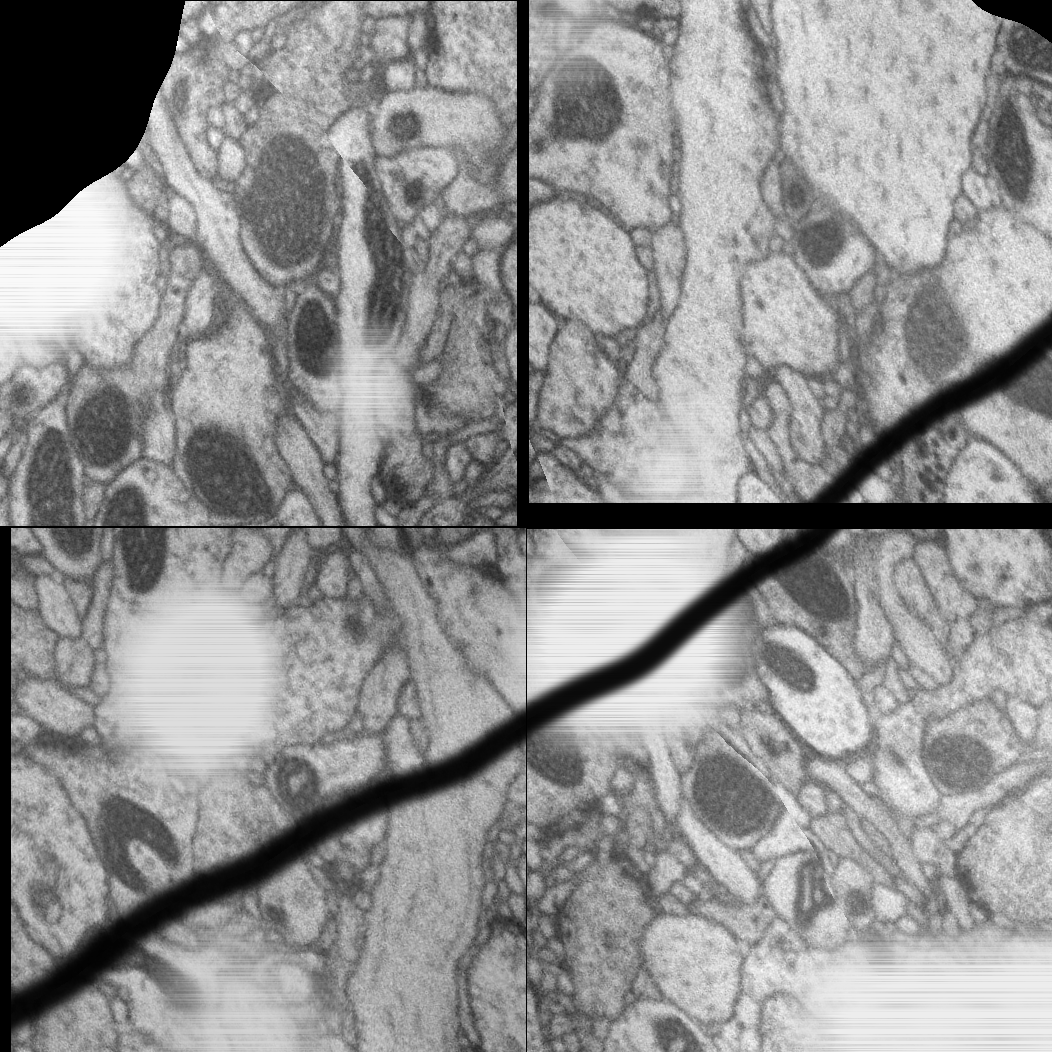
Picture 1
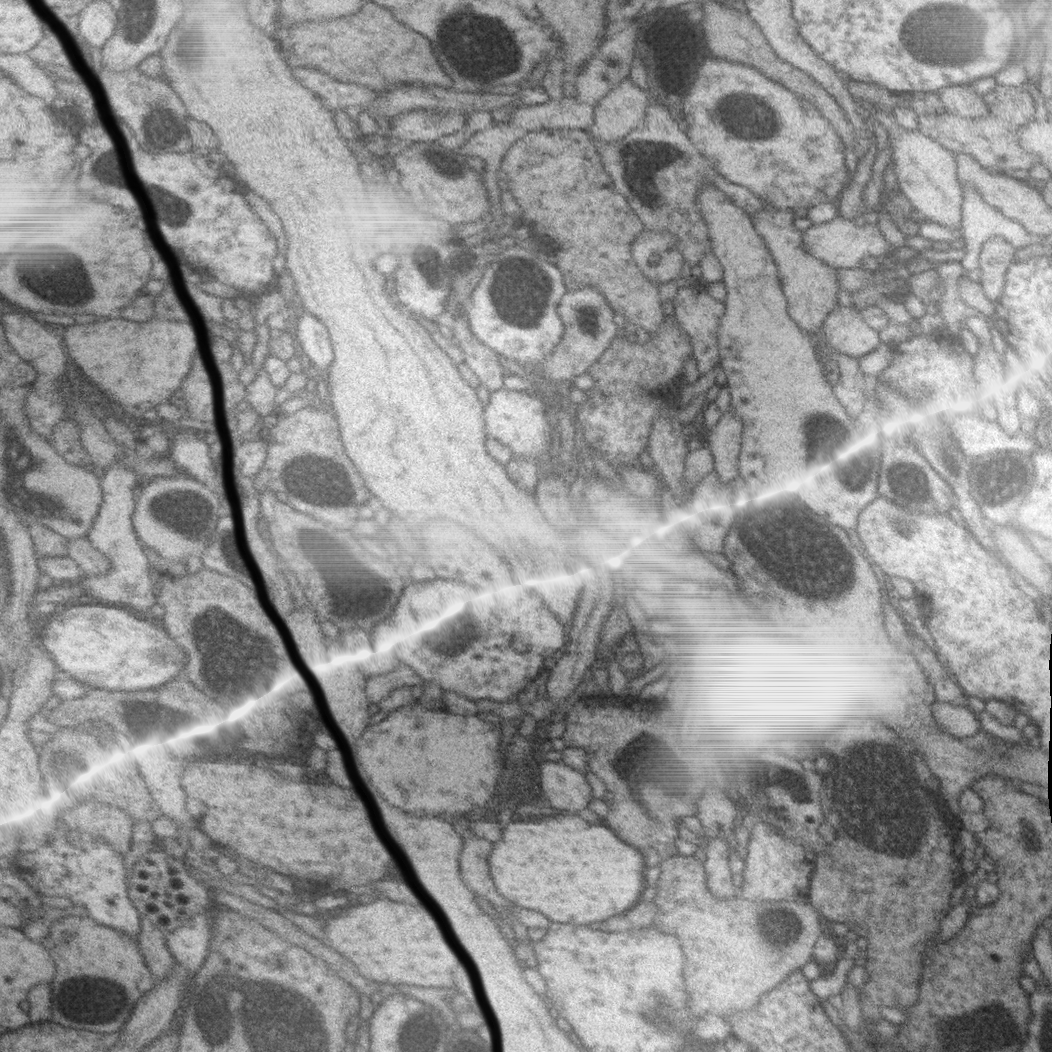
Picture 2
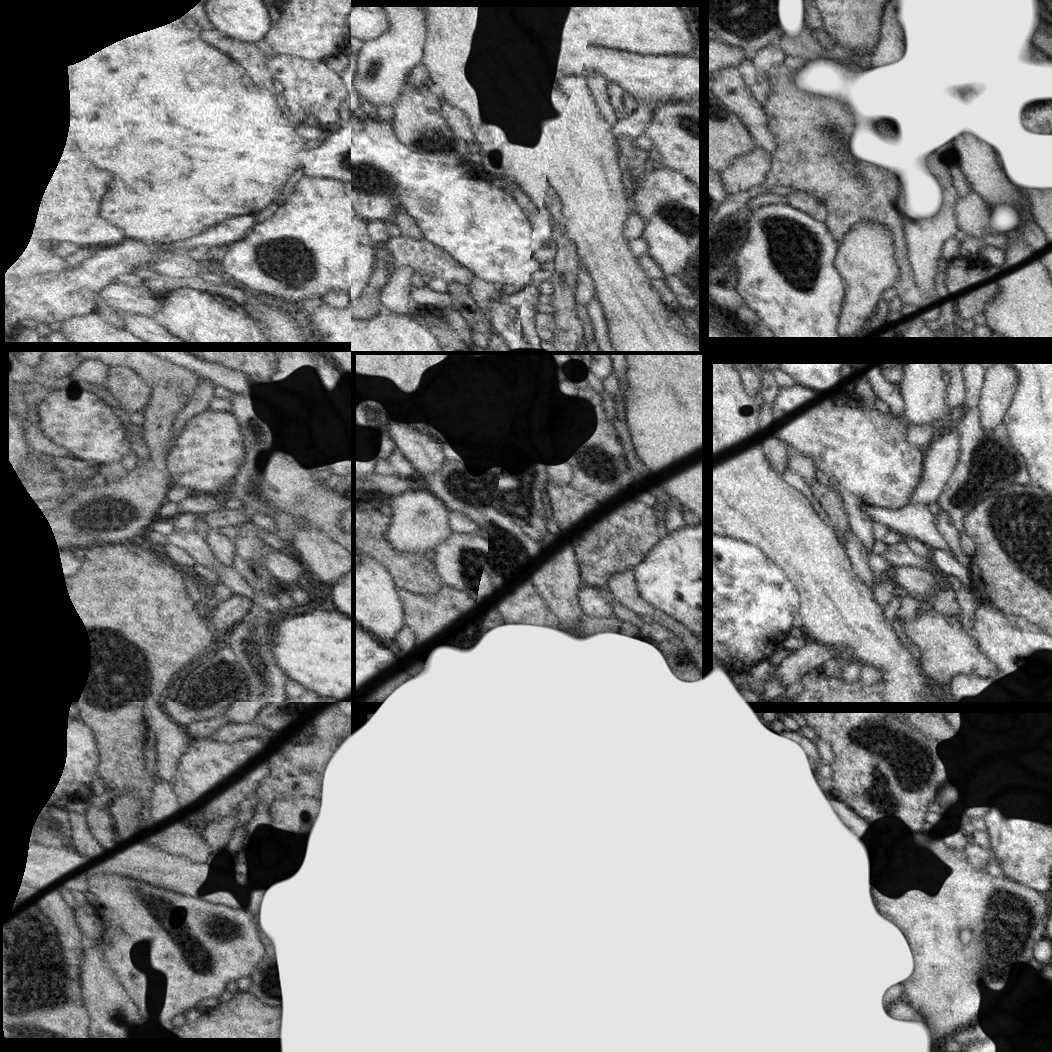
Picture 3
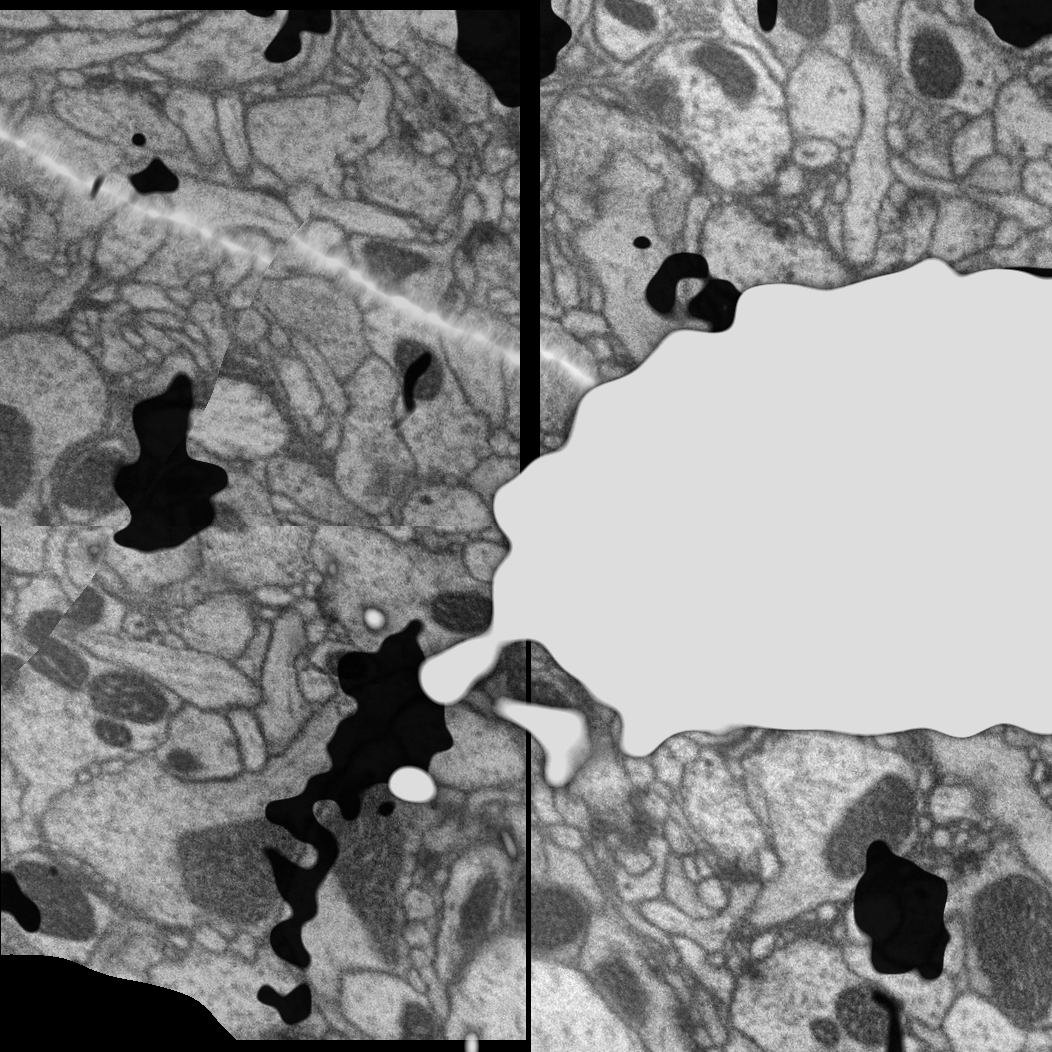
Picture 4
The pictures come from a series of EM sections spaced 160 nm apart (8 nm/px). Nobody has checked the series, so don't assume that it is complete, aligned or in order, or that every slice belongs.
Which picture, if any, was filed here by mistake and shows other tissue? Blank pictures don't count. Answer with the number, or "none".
none

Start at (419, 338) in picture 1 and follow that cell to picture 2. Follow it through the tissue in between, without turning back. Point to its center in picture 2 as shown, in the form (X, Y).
(716, 815)

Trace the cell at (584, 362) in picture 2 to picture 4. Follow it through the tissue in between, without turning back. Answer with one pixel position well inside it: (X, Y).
(824, 101)

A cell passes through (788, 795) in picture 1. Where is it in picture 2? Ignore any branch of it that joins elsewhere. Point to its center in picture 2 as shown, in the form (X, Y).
(130, 584)

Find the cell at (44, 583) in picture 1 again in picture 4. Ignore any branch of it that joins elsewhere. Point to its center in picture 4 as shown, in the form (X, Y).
(1041, 181)

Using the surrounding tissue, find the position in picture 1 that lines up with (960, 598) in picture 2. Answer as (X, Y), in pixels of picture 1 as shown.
(116, 323)

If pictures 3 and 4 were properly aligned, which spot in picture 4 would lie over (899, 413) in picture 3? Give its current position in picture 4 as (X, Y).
(837, 261)

